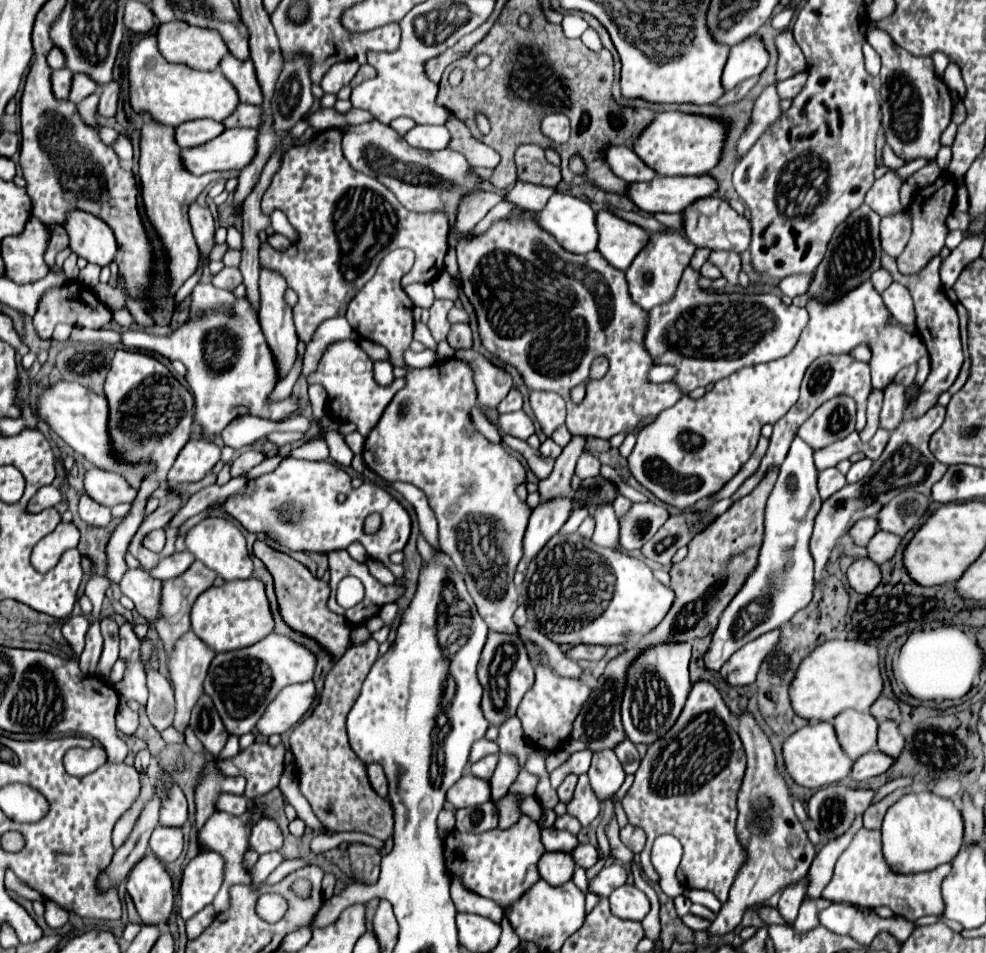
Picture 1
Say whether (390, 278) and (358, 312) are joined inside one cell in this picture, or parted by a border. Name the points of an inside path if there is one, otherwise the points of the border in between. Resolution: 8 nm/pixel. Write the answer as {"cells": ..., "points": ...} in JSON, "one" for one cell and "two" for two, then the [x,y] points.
{"cells":"one","points":[[373,292]]}

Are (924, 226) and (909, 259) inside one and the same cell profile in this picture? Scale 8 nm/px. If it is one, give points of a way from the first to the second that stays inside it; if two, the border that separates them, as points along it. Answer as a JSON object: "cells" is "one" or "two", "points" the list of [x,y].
{"cells":"one","points":[[912,261]]}

